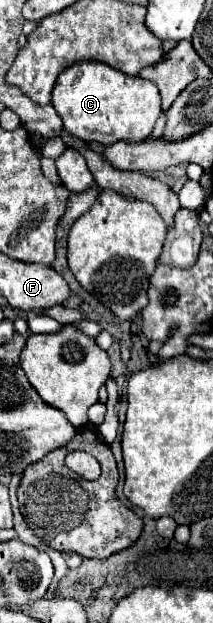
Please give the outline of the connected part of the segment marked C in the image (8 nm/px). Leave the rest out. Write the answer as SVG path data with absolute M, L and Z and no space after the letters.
M91 60L77 62L59 76L51 104L71 136L95 140L105 146L117 140L141 142L153 132L153 126L161 116L161 96L151 80L125 76L107 64Z

